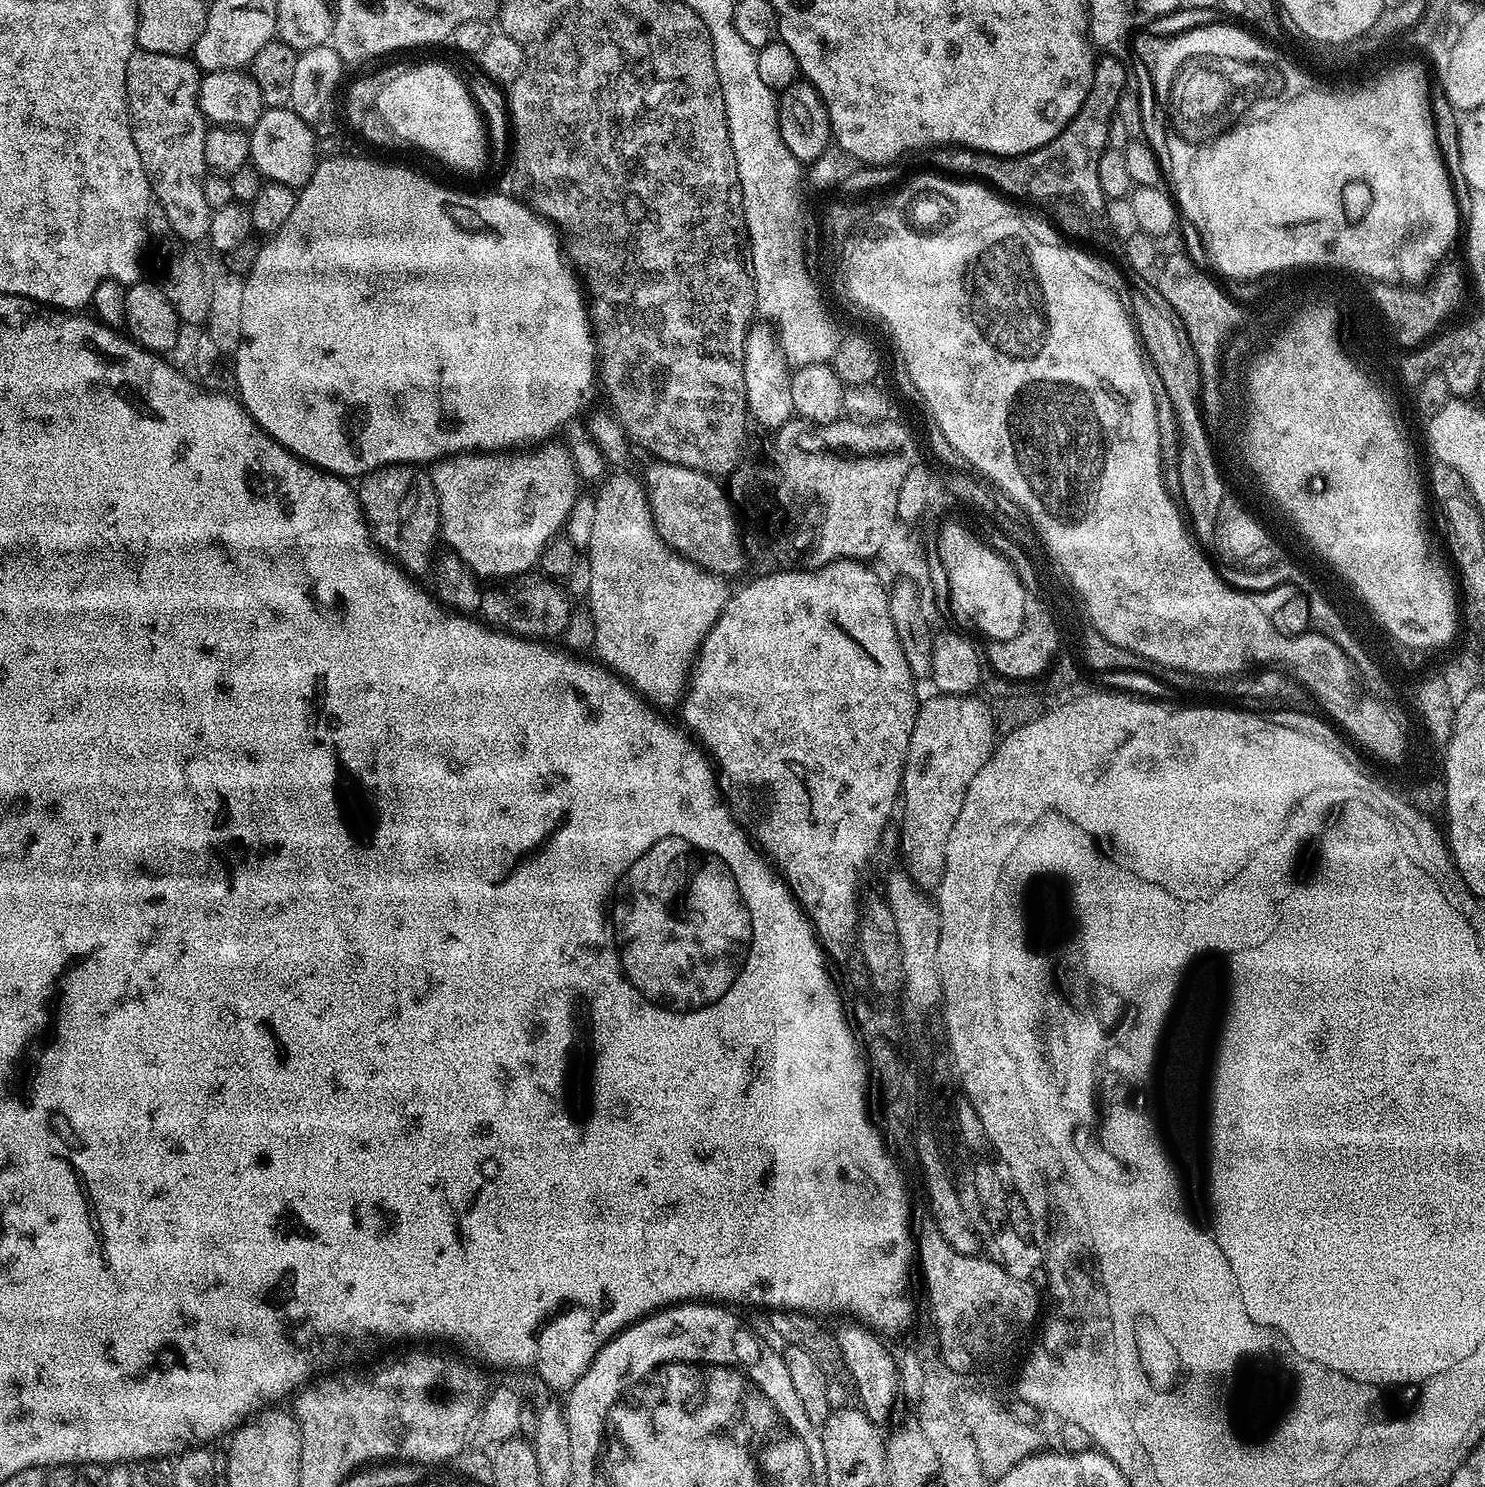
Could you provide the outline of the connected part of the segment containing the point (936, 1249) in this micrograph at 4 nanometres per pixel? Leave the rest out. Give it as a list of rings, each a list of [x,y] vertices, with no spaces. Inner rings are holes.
[[[925,1225],[924,1234],[921,1236],[921,1251],[923,1253],[924,1260],[921,1264],[928,1271],[928,1284],[924,1287],[926,1293],[926,1308],[930,1313],[932,1311],[932,1320],[936,1323],[936,1330],[934,1330],[936,1336],[941,1336],[949,1345],[961,1348],[964,1352],[969,1352],[972,1358],[996,1358],[999,1357],[999,1352],[1008,1352],[1024,1335],[1028,1332],[1028,1327],[1036,1320],[1036,1311],[1040,1308],[1040,1296],[1036,1293],[1036,1288],[1032,1280],[1016,1280],[1014,1279],[1007,1270],[1005,1270],[1002,1264],[997,1264],[995,1260],[991,1258],[985,1258],[985,1260],[976,1260],[980,1258],[970,1258],[969,1253],[962,1252],[959,1256],[956,1256],[956,1251],[952,1252],[952,1248],[948,1248],[947,1244],[940,1241],[938,1235],[936,1235],[936,1229],[932,1228],[932,1225]]]

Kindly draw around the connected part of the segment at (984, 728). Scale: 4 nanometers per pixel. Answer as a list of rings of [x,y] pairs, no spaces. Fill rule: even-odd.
[[[970,694],[932,696],[917,707],[902,785],[904,833],[900,848],[908,862],[907,873],[924,890],[935,889],[940,883],[946,866],[946,838],[950,838],[966,790],[974,782],[974,774],[987,762],[986,754],[994,742],[988,726],[988,704],[983,699]]]

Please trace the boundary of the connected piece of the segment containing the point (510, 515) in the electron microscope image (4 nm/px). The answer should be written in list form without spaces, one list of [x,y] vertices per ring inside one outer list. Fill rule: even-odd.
[[[540,442],[527,450],[462,452],[445,456],[431,465],[432,485],[440,503],[440,530],[449,549],[484,573],[516,571],[520,576],[539,565],[545,546],[565,527],[567,515],[578,495],[578,475],[569,445]]]

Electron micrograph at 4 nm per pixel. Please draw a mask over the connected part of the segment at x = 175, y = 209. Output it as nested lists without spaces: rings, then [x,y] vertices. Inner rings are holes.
[[[137,50],[133,52],[130,62],[126,62],[126,94],[132,117],[134,146],[138,146],[138,158],[142,158],[142,166],[148,175],[155,203],[158,208],[160,204],[169,226],[172,227],[171,235],[184,242],[207,241],[214,211],[206,202],[206,194],[202,190],[202,182],[209,167],[206,162],[208,128],[198,102],[201,75],[195,59],[187,55],[171,56]]]

